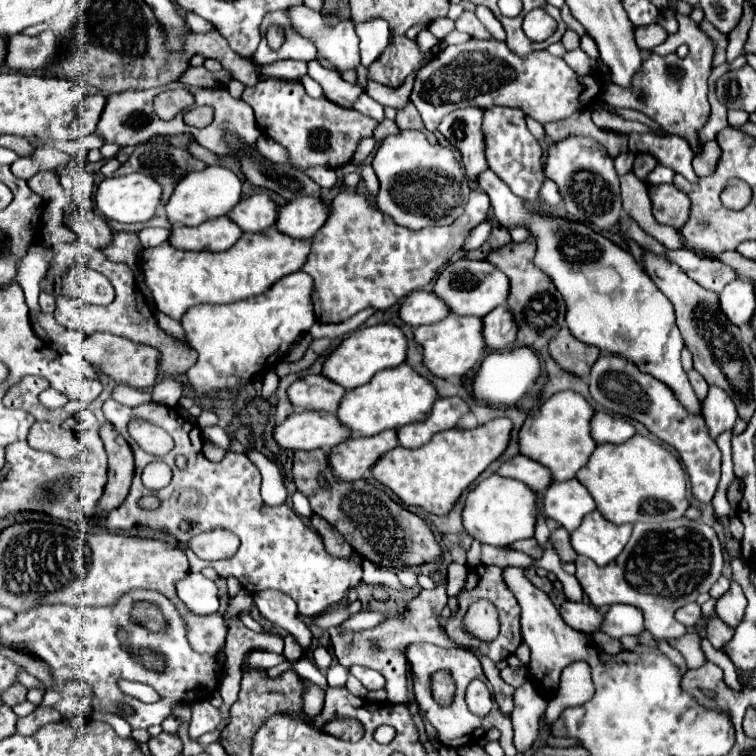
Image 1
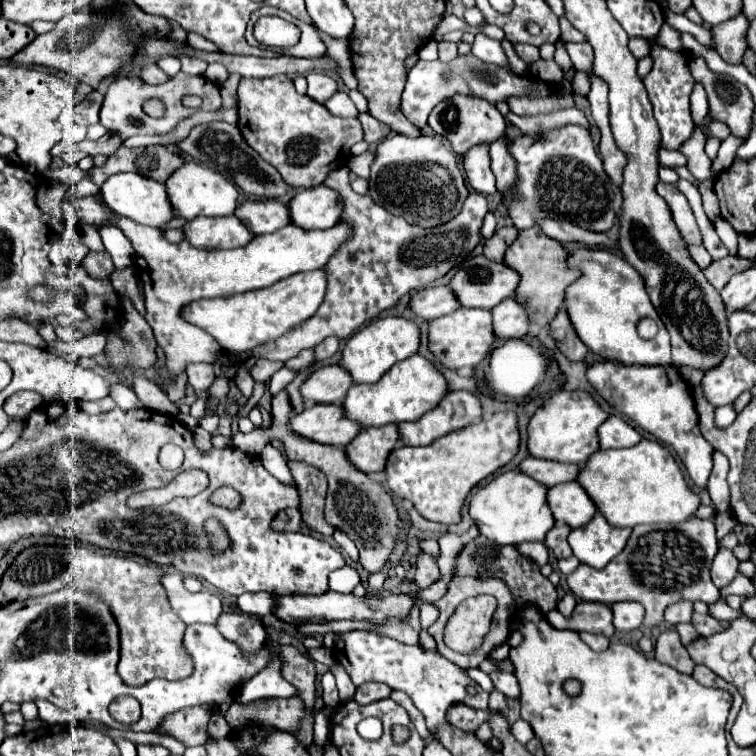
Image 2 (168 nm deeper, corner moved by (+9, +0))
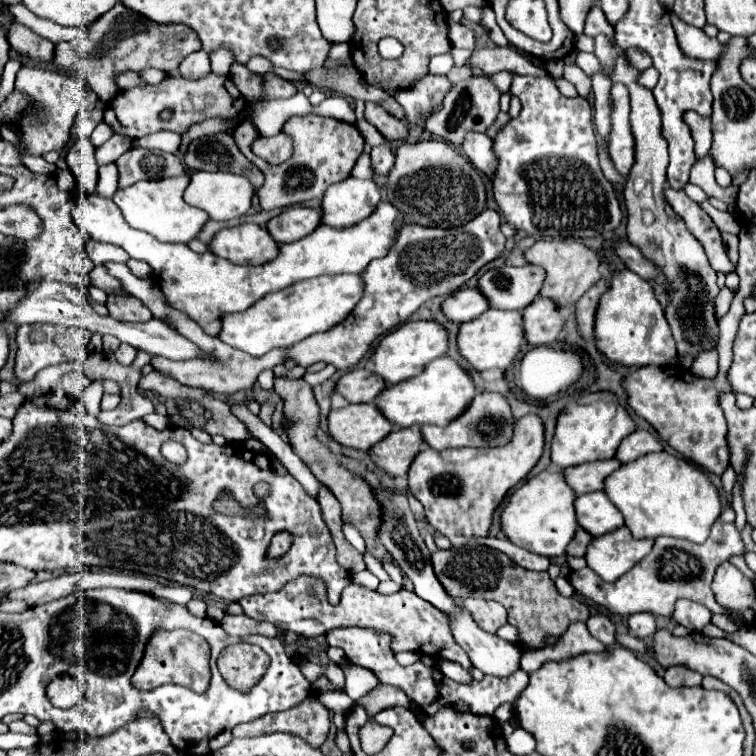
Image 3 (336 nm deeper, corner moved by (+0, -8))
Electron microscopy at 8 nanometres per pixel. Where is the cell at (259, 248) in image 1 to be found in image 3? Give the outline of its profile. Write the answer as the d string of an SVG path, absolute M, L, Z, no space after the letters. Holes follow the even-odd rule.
M86 196L76 202L72 212L74 222L94 240L108 242L124 248L132 258L142 260L152 266L154 280L160 284L164 298L168 304L186 316L192 316L196 324L204 328L210 336L220 332L220 316L226 312L240 312L250 308L262 296L270 292L284 290L300 280L324 276L324 274L360 274L370 260L382 258L394 240L394 222L400 218L398 210L390 202L380 202L372 216L364 218L362 222L346 228L334 230L328 226L316 228L316 232L280 246L280 256L270 260L268 264L260 266L242 266L232 264L212 252L196 254L186 244L168 244L160 242L148 232L140 232L132 228L120 208L110 198Z

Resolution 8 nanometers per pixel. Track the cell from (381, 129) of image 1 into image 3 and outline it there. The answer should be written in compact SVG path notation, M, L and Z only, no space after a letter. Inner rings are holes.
M360 120L358 124L356 124L356 128L360 128L360 134L364 136L364 140L370 144L370 146L378 146L378 144L384 144L384 142L388 142L370 122L366 122L366 120Z

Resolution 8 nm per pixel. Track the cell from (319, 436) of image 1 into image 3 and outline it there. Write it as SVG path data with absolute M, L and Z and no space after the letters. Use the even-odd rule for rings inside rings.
M348 404L328 414L330 436L346 448L366 452L390 430L392 424L384 420L374 404Z

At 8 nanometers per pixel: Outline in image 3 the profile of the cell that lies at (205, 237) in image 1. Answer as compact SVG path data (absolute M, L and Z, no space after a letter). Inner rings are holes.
M258 224L222 228L208 244L210 252L234 264L264 264L278 254L278 244Z

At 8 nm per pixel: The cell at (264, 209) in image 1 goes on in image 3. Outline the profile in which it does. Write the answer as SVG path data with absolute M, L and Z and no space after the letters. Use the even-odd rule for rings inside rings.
M292 206L286 212L274 216L266 222L266 230L278 244L300 240L310 234L320 224L320 210L318 208L302 208Z

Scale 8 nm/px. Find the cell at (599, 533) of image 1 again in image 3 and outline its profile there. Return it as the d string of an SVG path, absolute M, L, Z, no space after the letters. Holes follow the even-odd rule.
M626 526L590 540L586 548L588 566L606 582L618 580L650 550L654 540L634 540Z

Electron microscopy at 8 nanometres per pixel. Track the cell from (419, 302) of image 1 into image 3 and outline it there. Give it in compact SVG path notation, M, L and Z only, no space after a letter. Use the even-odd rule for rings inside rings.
M476 288L456 290L442 302L442 314L458 324L478 318L484 310L488 310L488 302Z

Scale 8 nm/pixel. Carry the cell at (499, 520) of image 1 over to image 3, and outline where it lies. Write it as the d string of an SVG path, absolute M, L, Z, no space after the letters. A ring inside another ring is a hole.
M544 470L512 492L508 504L500 512L500 528L506 534L506 538L518 548L548 558L562 556L578 528L574 514L574 500L576 494L564 482L560 470Z

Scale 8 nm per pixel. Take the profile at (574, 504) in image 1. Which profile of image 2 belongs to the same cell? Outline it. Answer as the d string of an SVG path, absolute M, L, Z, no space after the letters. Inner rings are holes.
M567 482L549 488L549 504L551 512L555 512L557 522L565 522L571 528L581 528L591 520L597 512L597 506L587 496L579 482Z

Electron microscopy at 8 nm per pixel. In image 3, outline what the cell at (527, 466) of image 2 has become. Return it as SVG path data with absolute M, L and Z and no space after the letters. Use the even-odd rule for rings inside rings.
M612 458L612 460L604 460L604 462L570 466L570 468L564 468L562 472L564 472L564 480L568 480L568 486L576 492L576 496L580 496L580 494L602 490L604 478L608 474L612 474L616 468L620 468L620 462L616 458Z

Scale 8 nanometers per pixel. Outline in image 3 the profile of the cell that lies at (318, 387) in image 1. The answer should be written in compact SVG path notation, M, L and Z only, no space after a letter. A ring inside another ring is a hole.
M352 368L348 370L336 384L334 392L344 396L352 404L364 404L372 402L378 392L386 388L384 380L364 368Z

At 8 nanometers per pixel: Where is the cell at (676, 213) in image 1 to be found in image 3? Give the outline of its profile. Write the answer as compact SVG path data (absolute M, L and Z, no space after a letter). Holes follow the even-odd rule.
M666 188L664 190L664 196L668 200L668 204L684 218L688 230L698 238L698 242L704 246L706 250L706 256L710 260L710 266L716 270L716 272L732 272L736 266L728 260L726 256L726 250L722 246L722 240L720 240L720 230L714 226L714 222L710 220L710 216L694 202L690 200L684 190L676 192L672 188Z

